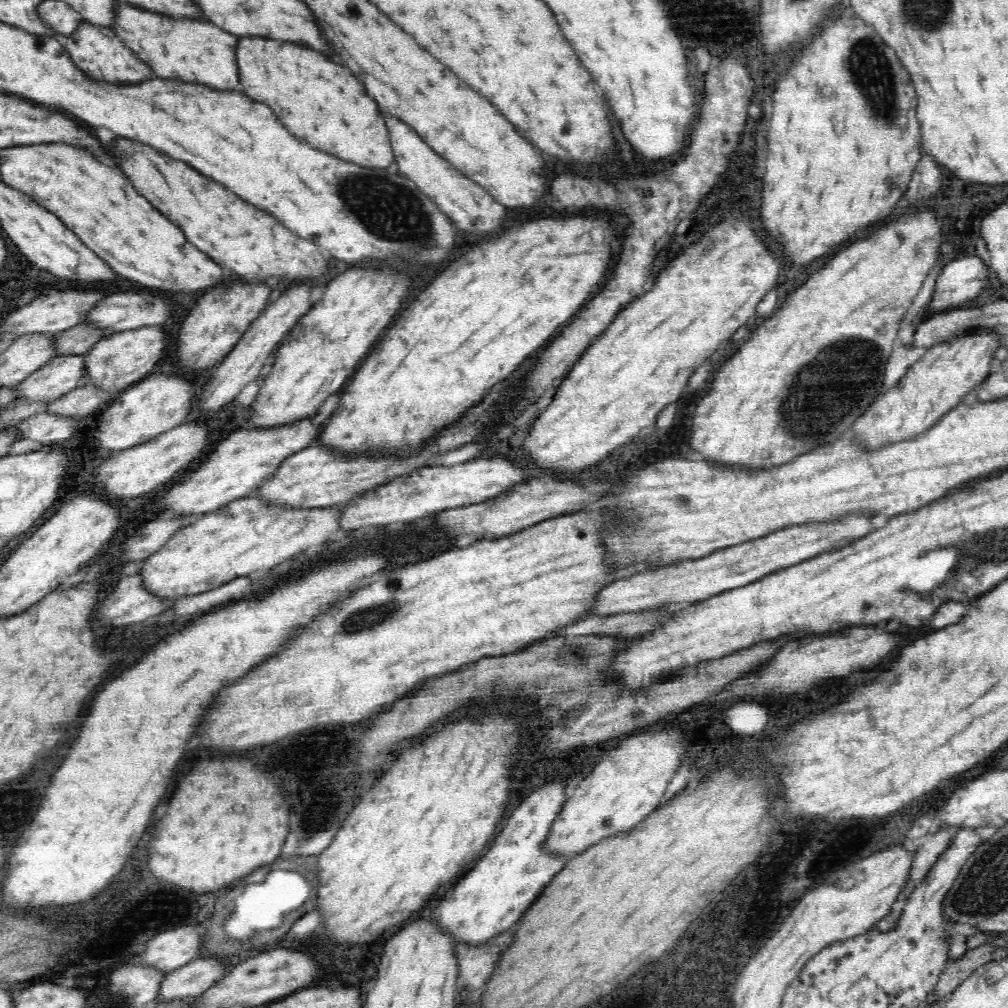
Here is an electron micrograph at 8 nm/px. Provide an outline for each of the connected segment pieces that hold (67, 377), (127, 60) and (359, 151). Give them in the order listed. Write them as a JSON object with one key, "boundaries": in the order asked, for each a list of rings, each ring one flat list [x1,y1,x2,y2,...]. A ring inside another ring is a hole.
{"boundaries":[[[52,356,14,389,17,404,39,404,45,410,51,402,74,390,81,378,81,356]],[[82,24,72,36,66,38,64,46,66,46,66,52,68,52,70,60,72,60,72,64,74,64,86,78,90,78,90,80,94,80,94,82,136,86,136,84,142,84,142,82,154,78,152,72,150,72,150,68,136,58,136,54,132,52,132,48,128,48,128,46,122,42,122,38,120,38,116,32,108,30,108,28,96,28,96,26]],[[242,38,238,60,248,98,266,104,290,134,310,140,308,144,316,150,362,168,388,170,394,164,384,118,376,102,348,70,312,50,262,38]]]}

